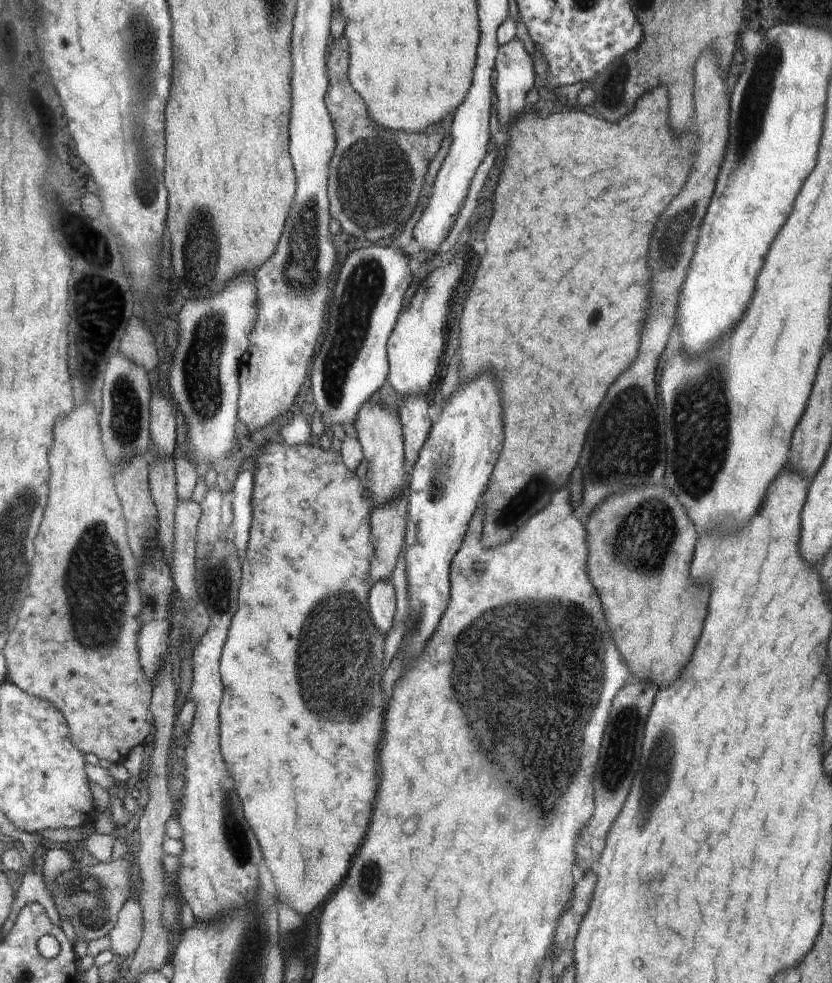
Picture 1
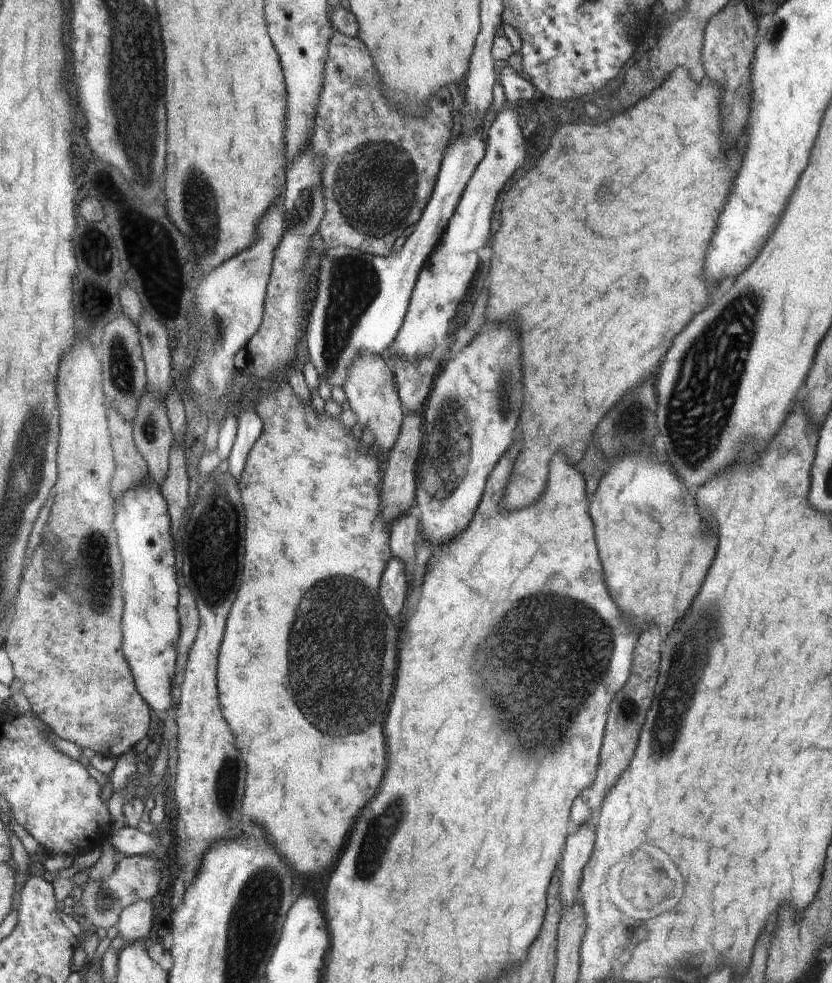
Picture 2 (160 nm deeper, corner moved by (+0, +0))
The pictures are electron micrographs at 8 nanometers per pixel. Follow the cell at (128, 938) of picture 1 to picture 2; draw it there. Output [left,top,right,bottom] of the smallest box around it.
[117,900,153,943]

